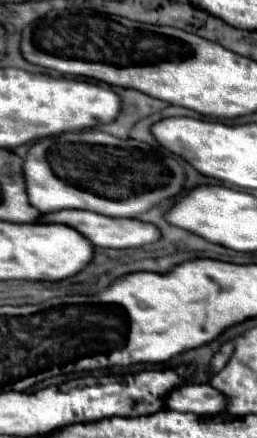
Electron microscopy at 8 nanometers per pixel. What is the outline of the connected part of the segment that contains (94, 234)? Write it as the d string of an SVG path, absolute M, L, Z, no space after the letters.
M63 209L55 213L41 215L39 223L63 223L79 231L87 241L91 241L97 247L111 247L111 249L127 249L127 247L141 247L147 243L153 243L159 239L159 231L143 221L137 219L125 219L125 217L107 217L93 211L77 211L77 209Z

